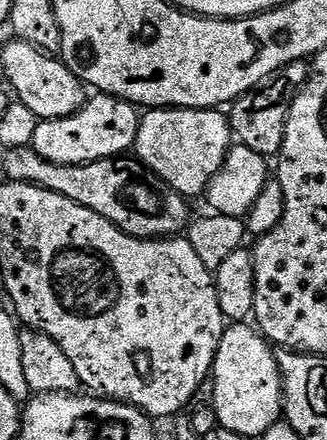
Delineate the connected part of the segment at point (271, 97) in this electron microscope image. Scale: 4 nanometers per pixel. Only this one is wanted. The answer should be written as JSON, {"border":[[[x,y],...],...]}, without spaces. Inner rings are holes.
{"border":[[[308,60],[296,61],[283,67],[278,73],[262,81],[249,93],[232,102],[227,116],[233,129],[233,136],[240,144],[251,147],[251,151],[259,151],[267,159],[278,156],[283,147],[283,135],[287,131],[287,119],[301,86],[309,80],[311,65]]]}

